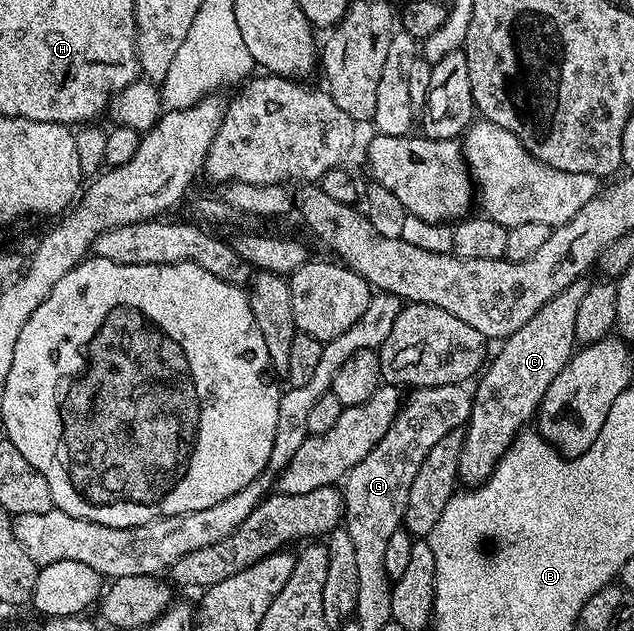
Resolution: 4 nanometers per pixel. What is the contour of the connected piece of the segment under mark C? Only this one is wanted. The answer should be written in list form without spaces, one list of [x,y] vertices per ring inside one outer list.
[[[580,280],[569,284],[569,288],[565,288],[557,296],[553,296],[553,300],[549,300],[541,308],[541,312],[537,312],[537,316],[533,316],[533,320],[529,320],[529,324],[521,324],[521,328],[517,328],[517,332],[513,332],[513,336],[502,339],[500,346],[503,347],[496,352],[495,359],[493,359],[493,354],[490,361],[486,363],[481,377],[473,386],[471,415],[467,417],[463,434],[463,447],[459,457],[459,478],[464,487],[480,486],[495,471],[507,449],[514,444],[516,436],[524,433],[526,426],[523,425],[530,418],[532,421],[538,415],[545,392],[549,392],[549,384],[553,384],[557,372],[561,372],[561,368],[565,368],[565,364],[569,364],[569,360],[576,352],[577,307],[581,304],[581,296],[585,296],[587,287],[588,283]]]

